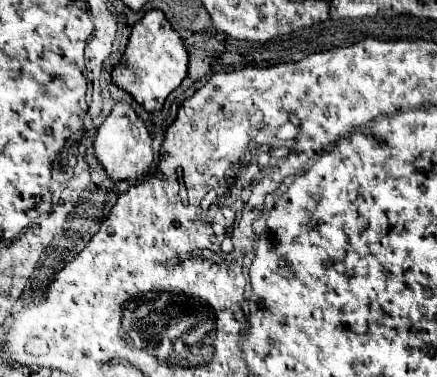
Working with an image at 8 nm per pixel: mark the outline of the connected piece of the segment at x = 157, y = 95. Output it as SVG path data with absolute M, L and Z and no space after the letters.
M148 11L132 29L124 57L112 71L112 83L130 93L148 113L160 111L166 97L184 81L188 71L188 53L180 35L170 27L162 11Z

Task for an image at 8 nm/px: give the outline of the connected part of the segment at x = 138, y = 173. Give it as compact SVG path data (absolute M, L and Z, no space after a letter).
M116 103L94 137L94 155L114 183L144 179L152 165L152 137L128 103Z

